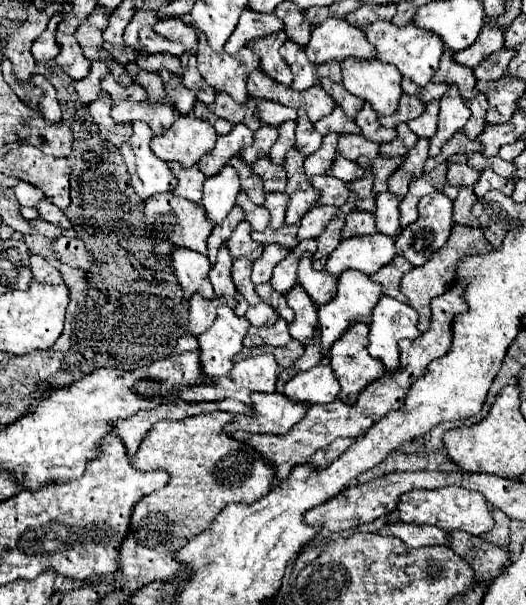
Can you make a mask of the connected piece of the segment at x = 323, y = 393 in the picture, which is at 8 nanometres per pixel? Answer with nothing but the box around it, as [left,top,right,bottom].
[285,365,341,403]

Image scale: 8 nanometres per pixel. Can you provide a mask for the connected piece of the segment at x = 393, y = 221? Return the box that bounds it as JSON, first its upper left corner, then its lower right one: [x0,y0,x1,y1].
[375,191,401,237]

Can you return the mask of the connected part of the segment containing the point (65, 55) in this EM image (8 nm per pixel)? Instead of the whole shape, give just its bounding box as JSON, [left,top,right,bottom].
[57,33,91,79]

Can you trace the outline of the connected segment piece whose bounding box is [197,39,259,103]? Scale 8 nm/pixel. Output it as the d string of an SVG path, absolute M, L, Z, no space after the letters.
M199 39L199 51L197 51L199 73L215 91L229 93L237 103L247 101L245 81L249 73L257 67L259 57L249 47L243 47L235 55L229 55L225 51L213 51L207 41Z

